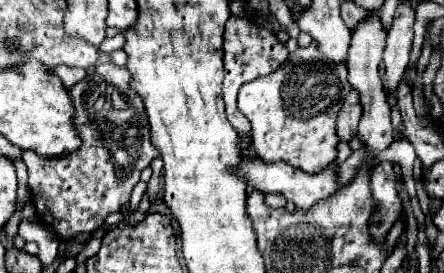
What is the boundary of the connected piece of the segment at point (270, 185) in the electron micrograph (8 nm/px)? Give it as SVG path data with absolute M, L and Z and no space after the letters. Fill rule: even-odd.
M242 157L238 165L230 167L230 171L236 173L242 181L246 181L254 191L280 193L288 201L292 201L296 207L308 209L316 201L322 201L340 189L340 185L336 183L334 167L336 167L336 163L330 163L324 171L320 171L316 175L304 175L304 171L296 171L294 167L288 167L288 163L264 163L264 159L260 159L260 157Z

